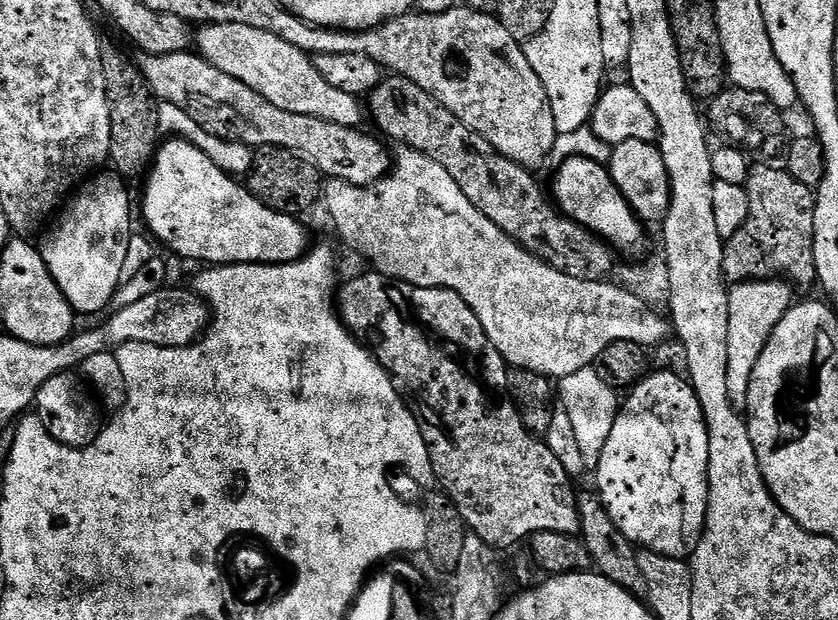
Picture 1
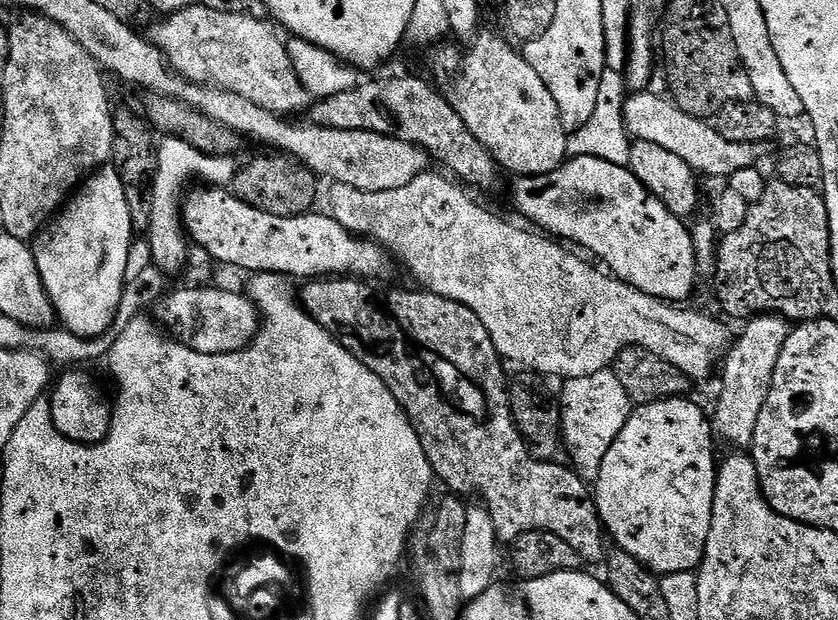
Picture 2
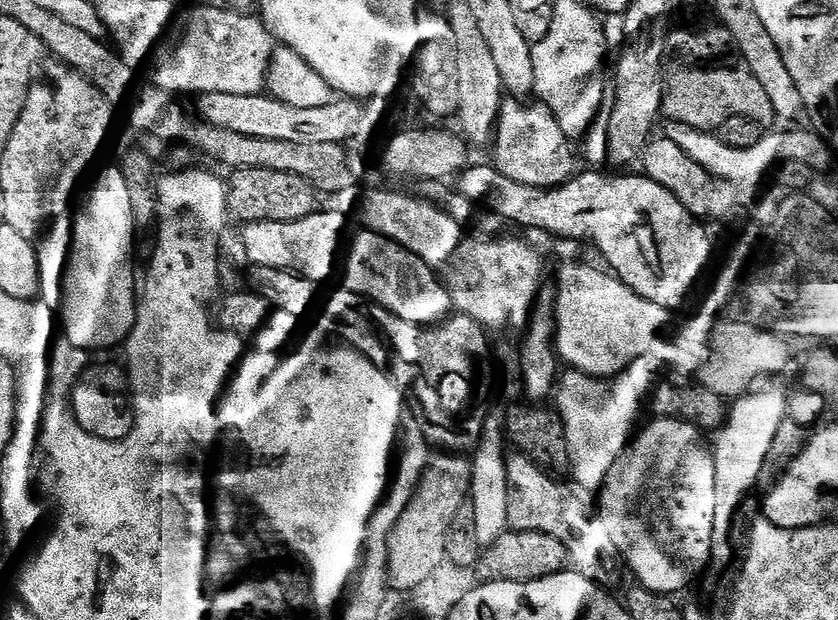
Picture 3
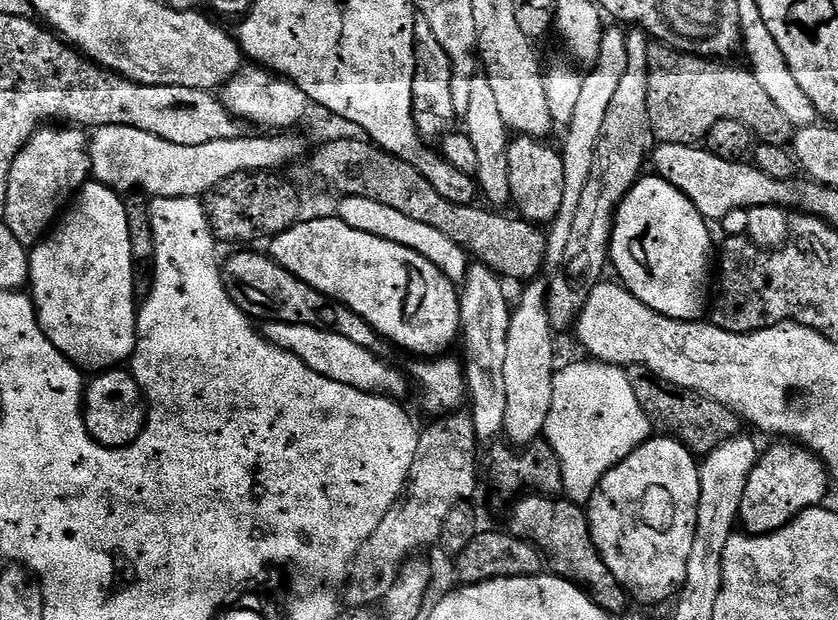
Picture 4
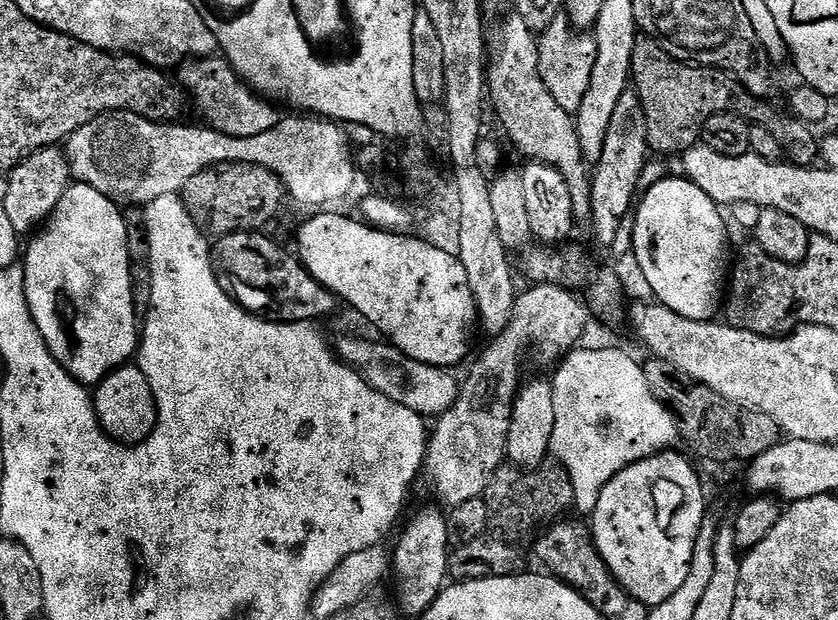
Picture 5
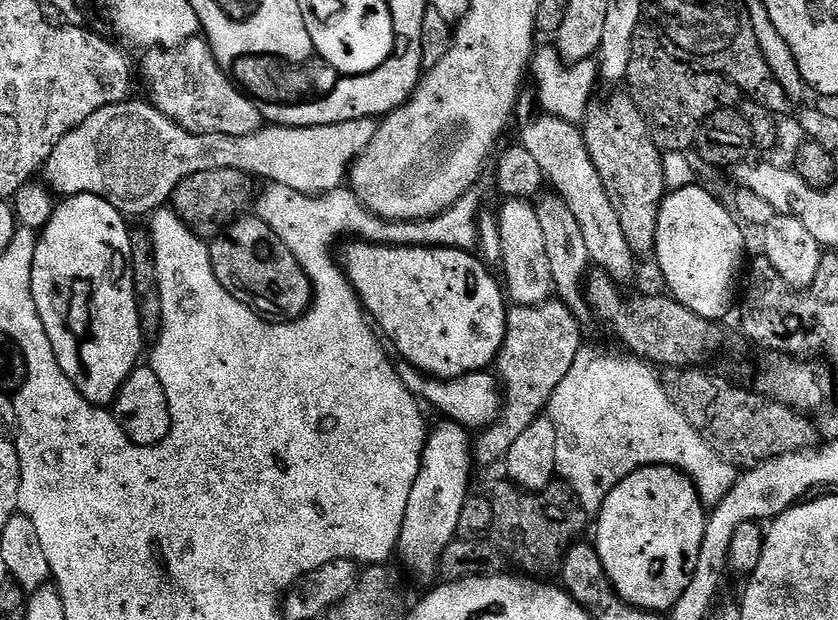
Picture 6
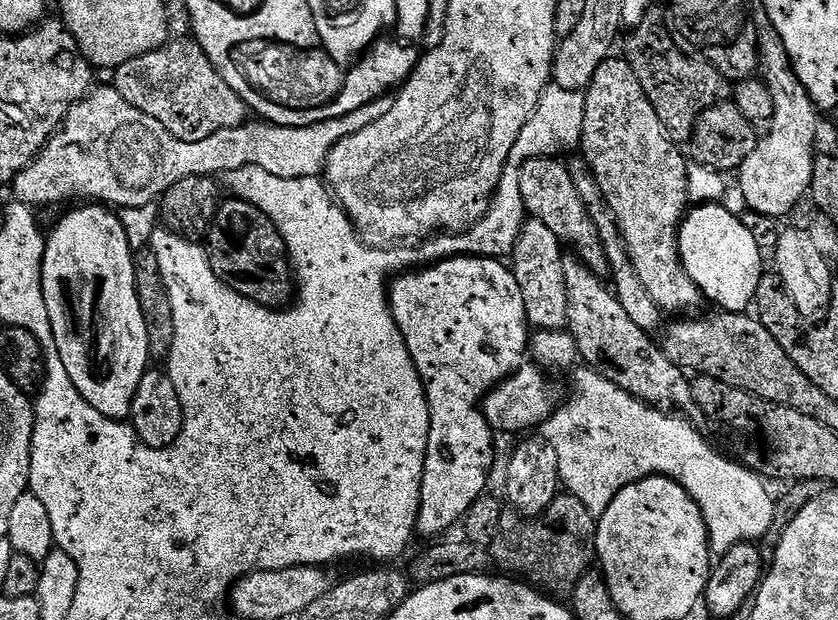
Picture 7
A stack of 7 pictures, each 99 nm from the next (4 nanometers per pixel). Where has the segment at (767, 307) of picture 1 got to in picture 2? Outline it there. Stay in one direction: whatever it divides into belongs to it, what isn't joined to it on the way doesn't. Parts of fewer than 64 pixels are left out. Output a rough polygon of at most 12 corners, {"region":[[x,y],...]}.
{"region":[[757,314],[723,357],[715,435],[751,445],[789,321]]}

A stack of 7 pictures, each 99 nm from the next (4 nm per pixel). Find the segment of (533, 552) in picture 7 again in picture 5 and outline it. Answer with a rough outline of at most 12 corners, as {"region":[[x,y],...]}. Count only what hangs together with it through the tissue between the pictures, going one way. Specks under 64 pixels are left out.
{"region":[[505,462],[482,498],[491,527],[521,542],[576,507],[558,462]]}

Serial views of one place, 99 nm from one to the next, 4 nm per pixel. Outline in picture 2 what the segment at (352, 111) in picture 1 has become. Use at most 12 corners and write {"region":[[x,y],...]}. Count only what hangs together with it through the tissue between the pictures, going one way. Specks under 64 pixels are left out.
{"region":[[190,6],[151,25],[179,76],[309,107],[267,19]]}

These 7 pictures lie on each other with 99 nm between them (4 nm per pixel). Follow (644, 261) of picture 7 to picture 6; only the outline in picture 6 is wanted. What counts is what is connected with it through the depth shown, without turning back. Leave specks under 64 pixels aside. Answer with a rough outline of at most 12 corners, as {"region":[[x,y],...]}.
{"region":[[627,94],[593,103],[586,150],[637,254],[655,253],[663,155]]}

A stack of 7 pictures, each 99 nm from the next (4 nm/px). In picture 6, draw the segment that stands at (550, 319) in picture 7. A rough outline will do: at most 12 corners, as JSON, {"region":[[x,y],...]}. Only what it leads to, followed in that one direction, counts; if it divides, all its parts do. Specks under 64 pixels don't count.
{"region":[[527,199],[498,211],[502,280],[521,308],[554,289],[542,222]]}

